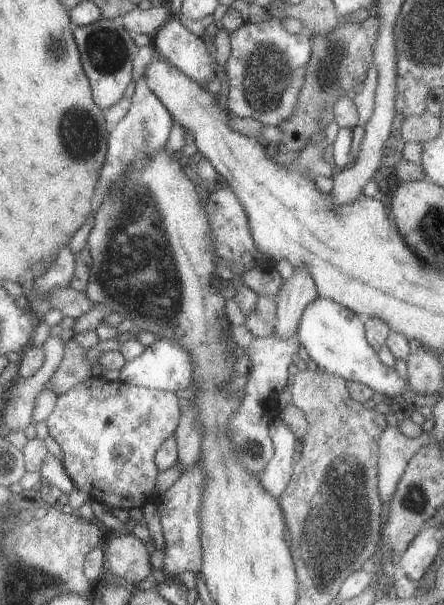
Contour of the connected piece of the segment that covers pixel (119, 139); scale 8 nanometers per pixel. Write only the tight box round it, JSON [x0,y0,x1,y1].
[93,76,172,206]

